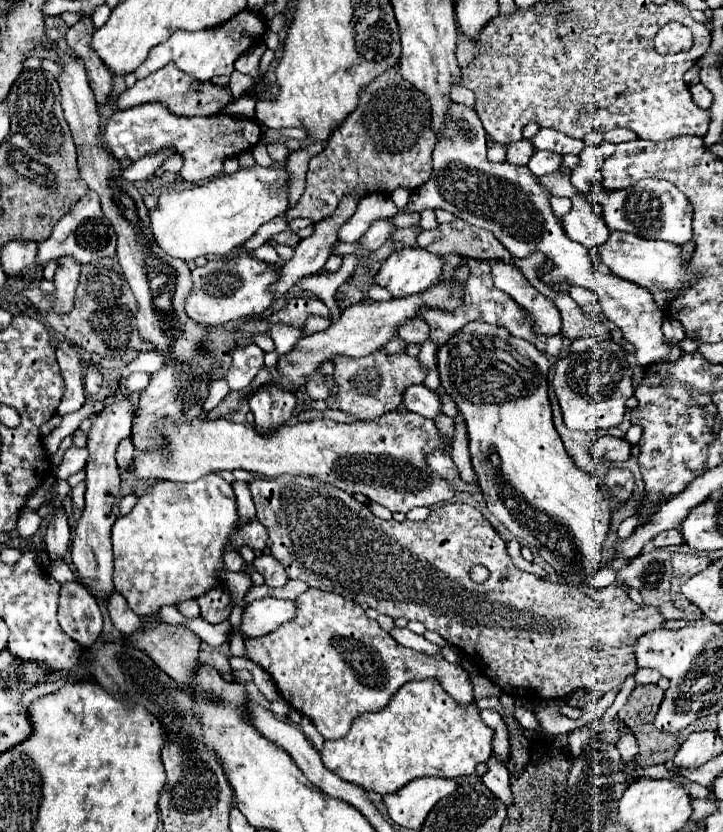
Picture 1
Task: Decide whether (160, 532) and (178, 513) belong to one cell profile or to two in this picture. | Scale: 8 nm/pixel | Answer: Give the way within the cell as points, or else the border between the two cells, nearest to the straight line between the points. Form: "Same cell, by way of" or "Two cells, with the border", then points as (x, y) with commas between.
Same cell, by way of (170, 524)

